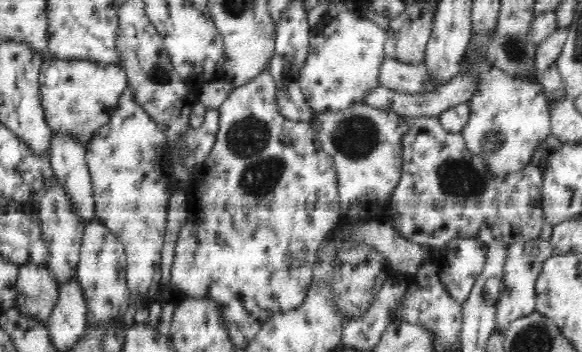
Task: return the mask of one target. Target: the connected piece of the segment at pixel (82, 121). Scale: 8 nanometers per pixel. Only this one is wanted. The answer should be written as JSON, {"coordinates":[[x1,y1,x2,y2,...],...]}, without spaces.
{"coordinates":[[51,56,45,58,40,67,39,82,41,108,44,109,45,120,53,136,74,139,84,148,87,148,95,135,111,123,115,109,128,88,127,75,118,64,90,63,88,60,60,60]]}

